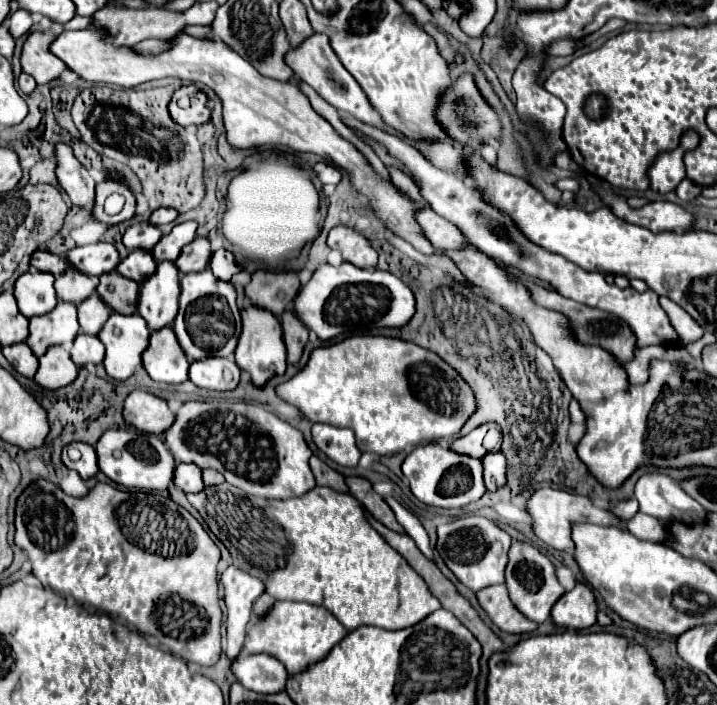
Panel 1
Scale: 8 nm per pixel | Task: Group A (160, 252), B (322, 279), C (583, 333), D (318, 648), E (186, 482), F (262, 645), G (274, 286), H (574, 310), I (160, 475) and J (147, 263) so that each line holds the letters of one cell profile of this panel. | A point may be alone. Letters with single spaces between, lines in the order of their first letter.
A
B
C H
D F
E
G
I
J

